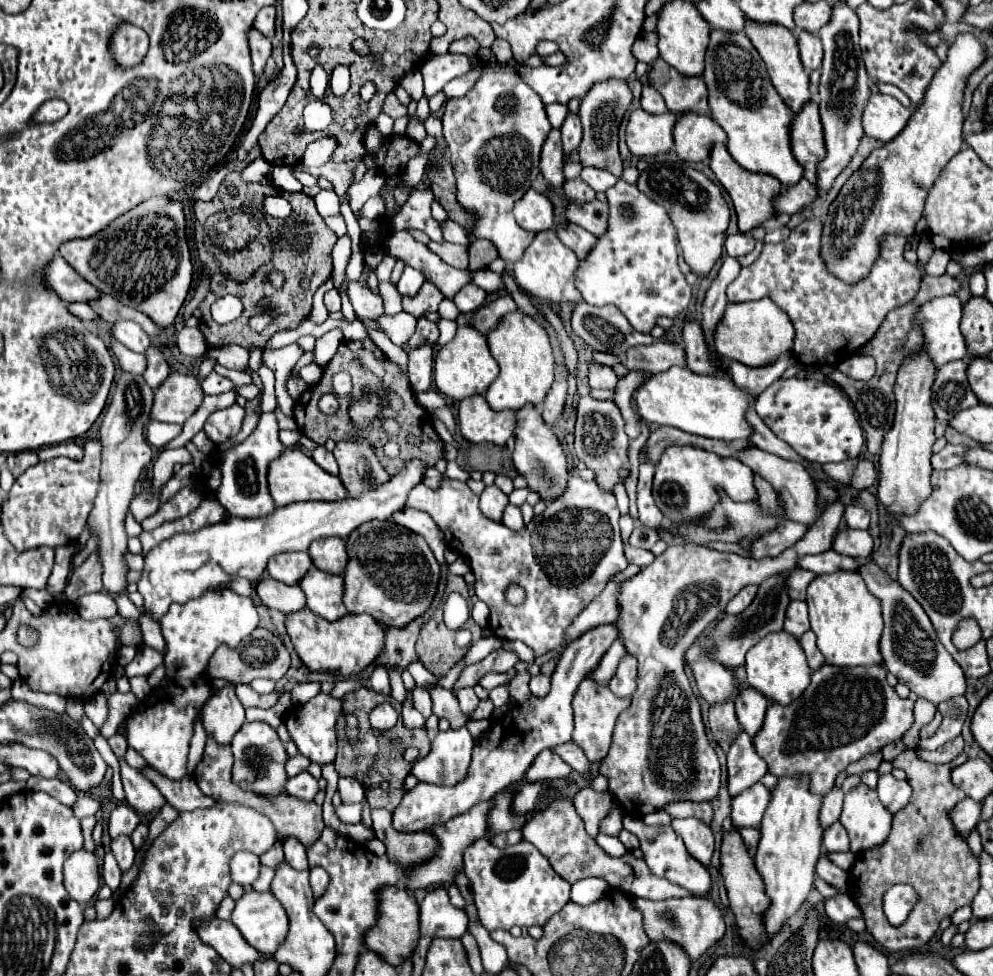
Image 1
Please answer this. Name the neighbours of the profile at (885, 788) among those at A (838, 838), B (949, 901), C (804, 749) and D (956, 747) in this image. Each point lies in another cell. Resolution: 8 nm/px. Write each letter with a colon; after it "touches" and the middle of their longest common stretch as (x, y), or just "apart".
A: apart
B: touches (909, 798)
C: apart
D: apart

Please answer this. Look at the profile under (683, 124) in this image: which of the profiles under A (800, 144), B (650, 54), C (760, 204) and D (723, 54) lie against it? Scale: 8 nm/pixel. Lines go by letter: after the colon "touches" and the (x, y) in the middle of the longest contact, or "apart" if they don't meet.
A: apart
B: apart
C: touches (712, 147)
D: touches (720, 128)

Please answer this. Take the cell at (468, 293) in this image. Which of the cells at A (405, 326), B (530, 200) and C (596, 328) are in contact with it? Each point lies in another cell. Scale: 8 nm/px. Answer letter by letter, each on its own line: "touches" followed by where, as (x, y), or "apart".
A: apart
B: apart
C: apart

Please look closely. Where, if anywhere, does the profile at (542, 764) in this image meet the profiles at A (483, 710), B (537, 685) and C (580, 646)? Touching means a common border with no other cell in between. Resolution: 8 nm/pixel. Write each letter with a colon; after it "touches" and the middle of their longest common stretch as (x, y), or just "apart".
A: apart
B: apart
C: touches (533, 760)

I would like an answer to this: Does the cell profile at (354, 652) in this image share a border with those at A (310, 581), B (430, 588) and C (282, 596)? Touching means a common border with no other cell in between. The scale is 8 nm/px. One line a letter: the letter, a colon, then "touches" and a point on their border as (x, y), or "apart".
A: touches (324, 617)
B: touches (371, 617)
C: touches (296, 611)

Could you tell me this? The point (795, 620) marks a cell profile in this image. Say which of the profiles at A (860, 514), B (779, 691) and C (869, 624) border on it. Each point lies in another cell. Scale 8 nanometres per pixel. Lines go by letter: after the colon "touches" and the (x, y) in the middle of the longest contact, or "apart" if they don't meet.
A: apart
B: touches (790, 633)
C: touches (808, 613)

